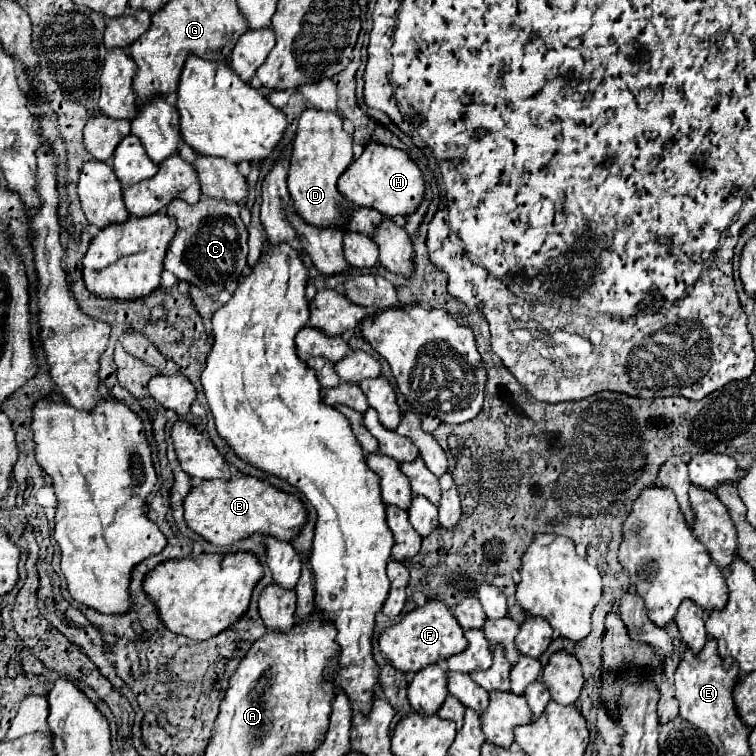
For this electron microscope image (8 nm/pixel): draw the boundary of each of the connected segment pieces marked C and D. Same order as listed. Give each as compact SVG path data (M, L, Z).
M203 196L197 204L173 200L167 214L177 220L177 234L167 250L165 270L177 280L201 288L209 296L237 284L247 272L247 226L239 216L239 206L229 200Z
M305 110L299 118L299 128L293 144L293 156L287 176L287 188L293 200L295 212L315 228L341 228L347 230L351 204L337 190L339 176L353 162L351 152L353 138L343 128L341 116L323 110Z

